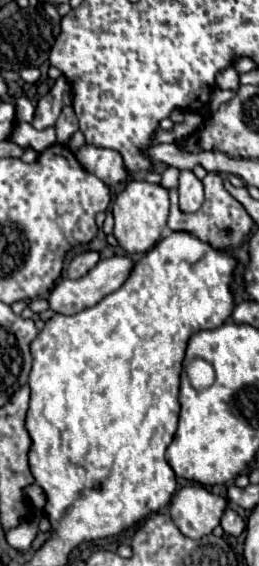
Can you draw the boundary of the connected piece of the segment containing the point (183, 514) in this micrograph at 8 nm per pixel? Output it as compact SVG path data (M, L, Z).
M187 485L187 487L183 487L179 493L173 495L171 505L169 505L169 513L171 513L173 523L189 539L201 539L201 537L209 535L219 525L221 511L225 511L225 499L219 497L219 495L209 493L201 485Z

